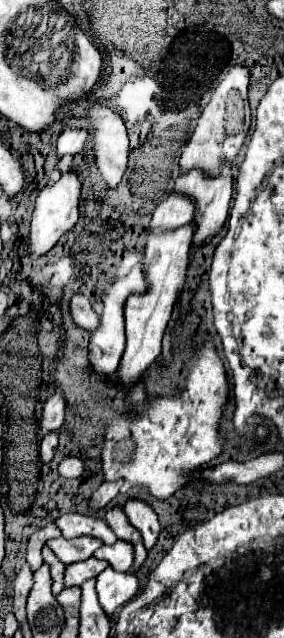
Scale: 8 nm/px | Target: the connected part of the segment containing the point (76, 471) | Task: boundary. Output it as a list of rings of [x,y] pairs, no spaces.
[[[69,456],[69,458],[63,458],[59,462],[59,474],[67,480],[73,480],[73,478],[81,478],[85,472],[85,462],[83,458],[77,458],[77,456]]]

